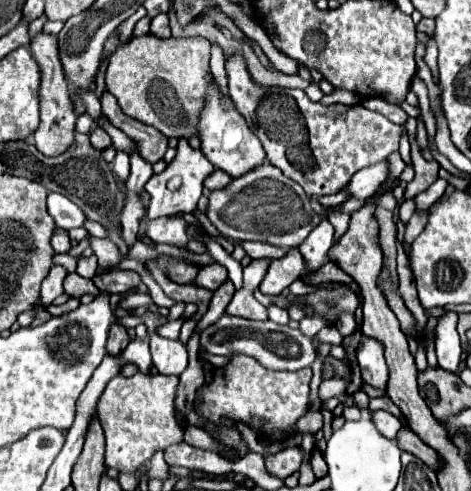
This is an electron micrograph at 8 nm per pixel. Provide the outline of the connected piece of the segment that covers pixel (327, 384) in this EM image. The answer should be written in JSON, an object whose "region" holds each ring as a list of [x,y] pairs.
{"region":[[[336,378],[327,379],[320,384],[320,400],[328,400],[328,398],[332,398],[332,396],[340,396],[342,398],[342,394],[344,394],[344,388],[346,384],[342,382],[342,380],[336,380]]]}

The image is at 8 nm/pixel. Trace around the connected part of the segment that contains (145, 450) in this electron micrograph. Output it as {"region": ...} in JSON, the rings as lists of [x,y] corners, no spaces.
{"region":[[[134,374],[132,378],[116,376],[108,382],[98,400],[96,414],[106,434],[106,466],[118,472],[136,474],[158,452],[184,440],[184,426],[174,406],[178,376]]]}

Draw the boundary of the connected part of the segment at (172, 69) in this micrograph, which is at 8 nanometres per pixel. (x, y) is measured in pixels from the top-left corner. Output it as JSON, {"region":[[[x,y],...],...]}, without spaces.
{"region":[[[146,34],[132,38],[110,56],[106,88],[118,98],[126,116],[154,126],[168,138],[190,138],[196,134],[196,122],[206,94],[206,76],[210,60],[210,42],[196,38],[158,38]]]}

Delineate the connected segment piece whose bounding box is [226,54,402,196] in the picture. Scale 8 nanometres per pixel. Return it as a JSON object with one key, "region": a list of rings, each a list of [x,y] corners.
{"region":[[[230,54],[226,60],[228,94],[248,126],[258,134],[266,158],[278,166],[288,178],[298,182],[310,196],[322,196],[342,190],[354,172],[386,160],[398,150],[402,126],[392,124],[378,112],[366,110],[362,104],[322,106],[312,102],[302,90],[266,90],[260,98],[260,84],[252,80],[246,60]]]}

